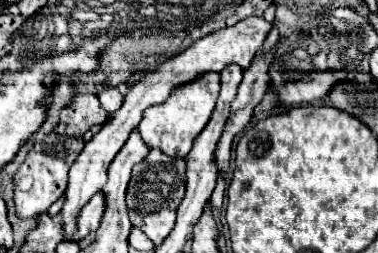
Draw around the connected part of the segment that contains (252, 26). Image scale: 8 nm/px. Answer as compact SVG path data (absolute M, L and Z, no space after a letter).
M248 17L242 19L240 23L214 31L198 41L194 41L188 49L184 49L180 55L170 57L168 61L164 61L160 67L146 71L140 81L136 85L130 87L128 95L124 97L124 103L118 111L114 111L110 115L110 119L102 125L102 129L84 145L84 151L78 155L74 167L70 167L70 179L68 179L68 189L66 189L66 203L62 209L62 219L64 219L64 235L70 237L74 233L74 215L78 215L78 211L90 201L90 197L94 193L98 193L104 185L106 185L106 171L108 165L112 163L112 159L116 157L116 153L124 147L124 143L128 141L130 133L138 127L138 123L142 121L142 113L152 107L152 105L160 105L168 99L168 95L176 89L182 87L186 83L192 83L194 79L206 75L206 73L218 73L222 71L226 65L240 65L242 71L246 71L246 67L250 67L252 57L258 53L258 49L264 45L264 39L268 37L272 25L268 21L264 21L262 17Z

